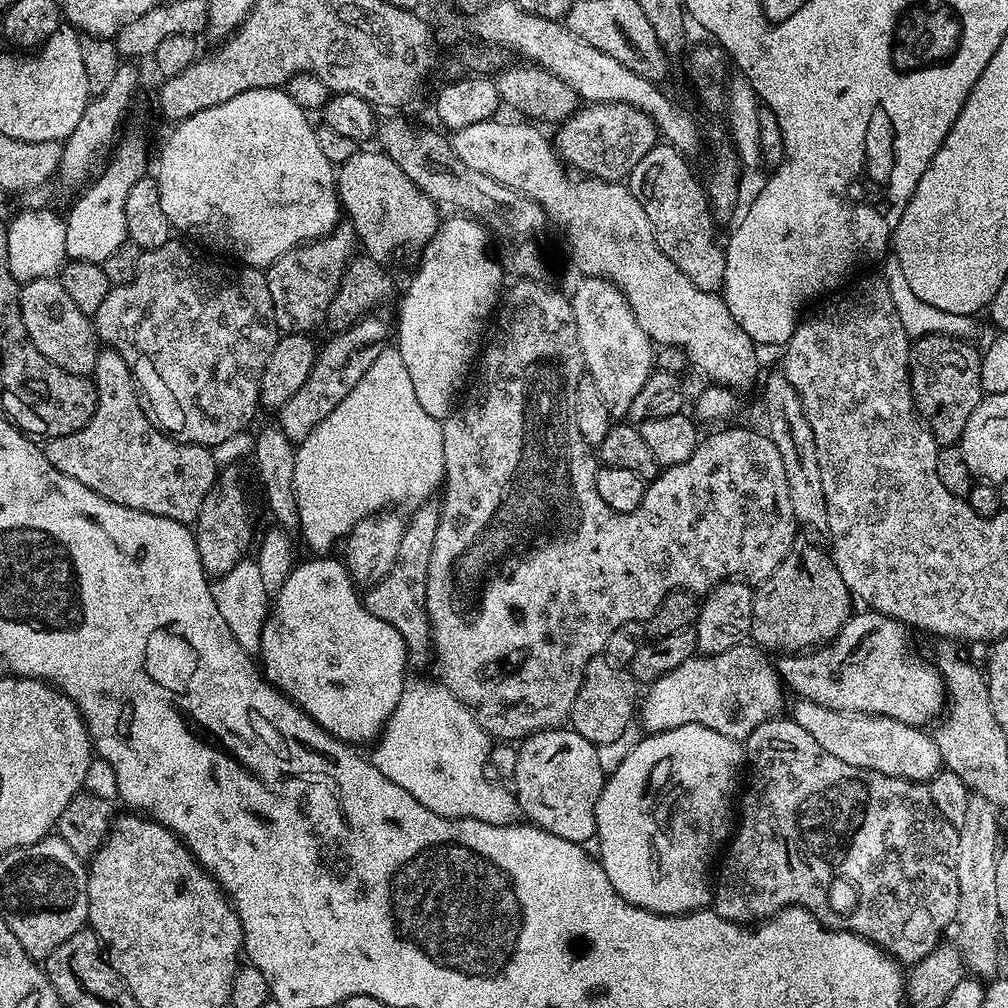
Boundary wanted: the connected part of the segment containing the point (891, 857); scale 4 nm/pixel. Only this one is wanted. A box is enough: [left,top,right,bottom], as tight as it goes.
[711,718,957,964]

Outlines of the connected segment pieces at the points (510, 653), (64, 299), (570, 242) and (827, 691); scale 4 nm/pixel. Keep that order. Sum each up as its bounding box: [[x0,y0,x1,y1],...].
[[426,278,798,742],[20,276,98,376],[450,119,760,390],[775,611,946,726]]

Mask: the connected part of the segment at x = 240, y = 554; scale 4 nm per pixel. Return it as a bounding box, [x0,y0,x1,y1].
[194,469,252,577]

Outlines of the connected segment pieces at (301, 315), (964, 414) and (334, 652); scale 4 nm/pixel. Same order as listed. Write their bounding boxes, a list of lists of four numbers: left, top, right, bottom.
[[266,226,358,333],[908,336,982,446],[258,559,409,746]]

